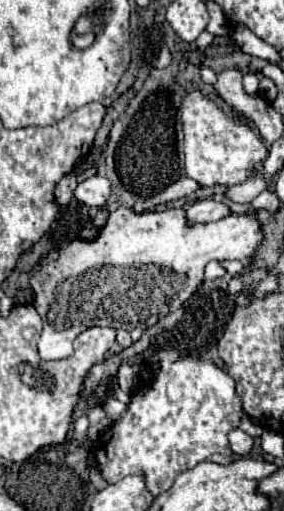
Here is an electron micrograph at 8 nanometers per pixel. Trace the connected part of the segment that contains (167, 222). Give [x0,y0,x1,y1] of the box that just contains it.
[31,208,261,360]

